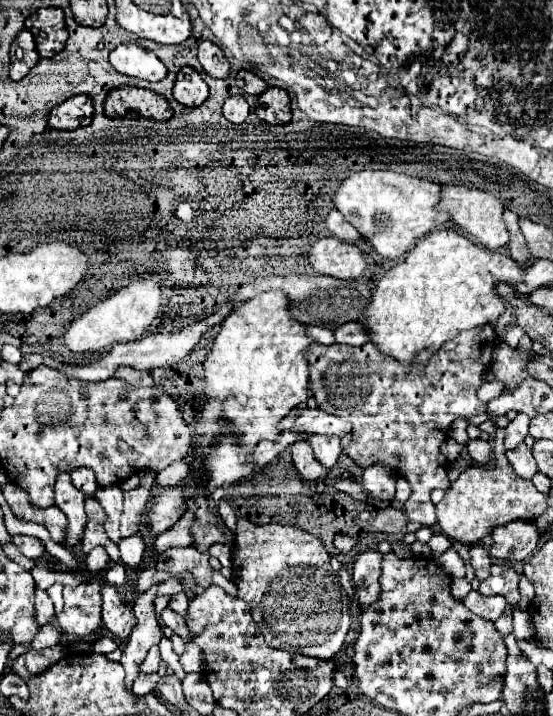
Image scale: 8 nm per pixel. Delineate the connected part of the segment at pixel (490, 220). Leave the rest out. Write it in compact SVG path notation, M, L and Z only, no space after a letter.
M441 184L441 200L437 204L437 210L449 214L455 224L459 224L467 234L477 238L477 242L487 246L489 250L497 250L497 248L505 246L509 240L505 224L501 220L503 204L491 192L467 188L461 184Z

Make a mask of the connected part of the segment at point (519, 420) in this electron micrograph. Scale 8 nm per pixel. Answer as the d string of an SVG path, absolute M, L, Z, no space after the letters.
M517 414L507 426L505 426L505 450L515 448L523 438L527 436L527 426L529 426L529 416Z

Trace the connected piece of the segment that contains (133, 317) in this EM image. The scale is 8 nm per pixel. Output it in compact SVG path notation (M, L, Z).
M135 280L125 288L115 290L111 296L81 314L65 332L65 344L71 352L105 352L117 342L133 342L147 334L149 326L157 320L163 304L161 286L153 280Z

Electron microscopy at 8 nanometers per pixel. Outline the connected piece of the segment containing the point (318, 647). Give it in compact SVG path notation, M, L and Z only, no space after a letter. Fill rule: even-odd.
M237 518L235 542L233 542L233 576L239 590L239 598L251 606L251 616L263 634L265 642L273 648L281 648L287 652L299 652L303 656L331 660L343 646L345 636L351 626L349 614L349 596L341 588L337 572L331 570L329 552L309 532L303 532L295 526L281 526L281 524L253 524L247 518Z

